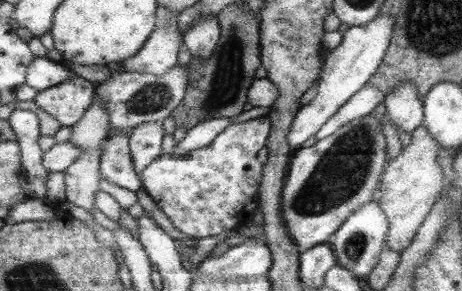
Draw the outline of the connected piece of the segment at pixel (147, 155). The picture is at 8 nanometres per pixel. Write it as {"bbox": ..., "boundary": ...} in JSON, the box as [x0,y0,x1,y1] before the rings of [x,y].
{"bbox":[128,121,163,181],"boundary":[[[160,121],[143,122],[136,125],[128,137],[128,148],[133,162],[133,170],[141,181],[141,172],[160,155],[163,127]]]}

